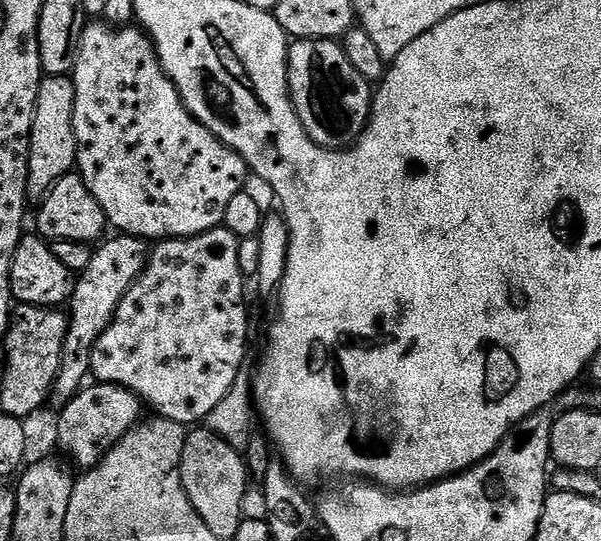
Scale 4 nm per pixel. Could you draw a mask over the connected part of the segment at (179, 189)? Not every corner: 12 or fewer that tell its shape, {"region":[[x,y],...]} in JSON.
{"region":[[84,25],[77,173],[144,240],[220,225],[249,171],[139,28]]}

